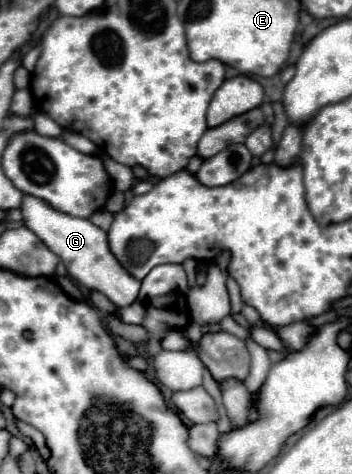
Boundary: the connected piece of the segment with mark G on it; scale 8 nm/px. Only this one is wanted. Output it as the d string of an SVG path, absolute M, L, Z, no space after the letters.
M25 196L21 212L25 216L27 228L35 232L47 244L47 248L53 250L63 260L71 278L75 278L89 290L105 294L117 308L125 308L137 300L141 282L133 278L111 254L107 234L101 228L91 224L87 218L59 214L57 210L51 210L51 206L47 206L45 202L39 202L37 198L31 196Z

